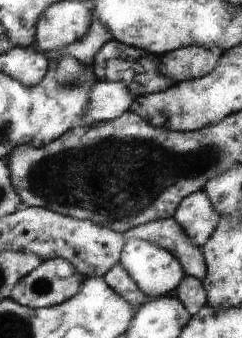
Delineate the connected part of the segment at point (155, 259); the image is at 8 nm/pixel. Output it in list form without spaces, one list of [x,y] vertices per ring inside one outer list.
[[[138,238],[127,239],[119,264],[126,269],[130,278],[134,279],[138,288],[149,300],[173,294],[186,274],[182,263],[171,251],[158,246],[156,243]]]

